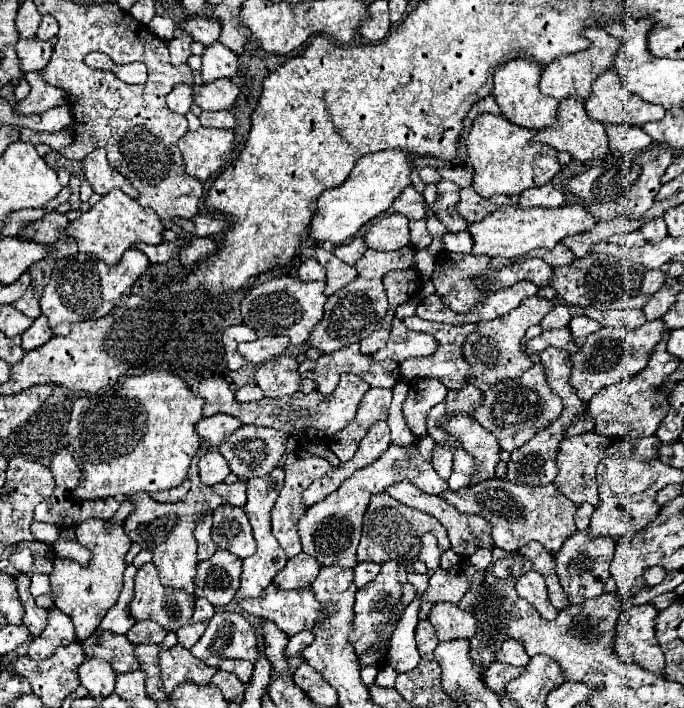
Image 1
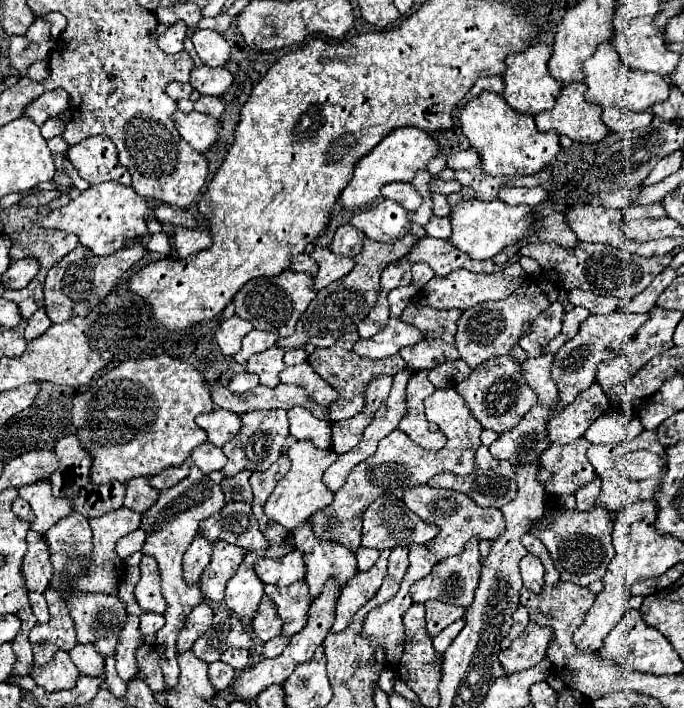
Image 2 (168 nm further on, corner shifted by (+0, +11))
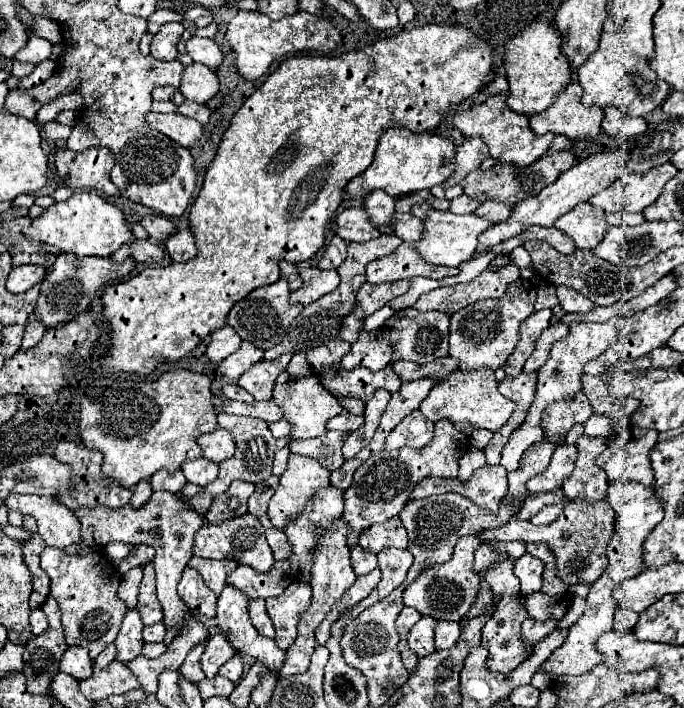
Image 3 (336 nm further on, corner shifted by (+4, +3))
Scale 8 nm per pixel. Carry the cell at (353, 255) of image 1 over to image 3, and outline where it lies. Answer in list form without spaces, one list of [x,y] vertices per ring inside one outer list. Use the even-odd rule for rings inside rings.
[[[334,236],[328,246],[326,246],[326,252],[324,256],[320,258],[318,262],[318,268],[320,270],[330,270],[330,268],[338,268],[342,262],[346,260],[346,242],[338,236]]]

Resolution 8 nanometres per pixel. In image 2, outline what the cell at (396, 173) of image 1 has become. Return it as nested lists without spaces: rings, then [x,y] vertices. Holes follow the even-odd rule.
[[[398,128],[390,132],[378,146],[374,146],[360,162],[354,166],[354,176],[348,182],[348,186],[340,194],[340,202],[344,210],[356,210],[362,206],[372,204],[378,196],[384,184],[390,182],[410,182],[418,170],[424,170],[428,160],[438,154],[438,144],[430,134],[426,134],[420,128]]]

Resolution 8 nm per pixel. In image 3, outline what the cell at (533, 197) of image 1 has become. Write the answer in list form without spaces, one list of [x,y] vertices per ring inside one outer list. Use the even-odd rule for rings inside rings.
[[[484,202],[484,204],[480,204],[480,206],[476,208],[474,214],[484,216],[486,220],[492,220],[492,222],[496,224],[496,222],[508,220],[510,212],[512,212],[512,206],[508,206],[508,204],[500,204],[500,202]]]

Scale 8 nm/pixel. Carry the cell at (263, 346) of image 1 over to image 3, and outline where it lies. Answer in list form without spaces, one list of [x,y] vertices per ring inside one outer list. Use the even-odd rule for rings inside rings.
[[[244,340],[238,352],[234,352],[232,356],[228,356],[226,360],[222,360],[222,362],[218,364],[218,370],[220,370],[224,376],[228,376],[230,380],[236,382],[252,364],[256,364],[258,360],[262,360],[262,354],[264,354],[264,350],[252,346],[250,342]]]

